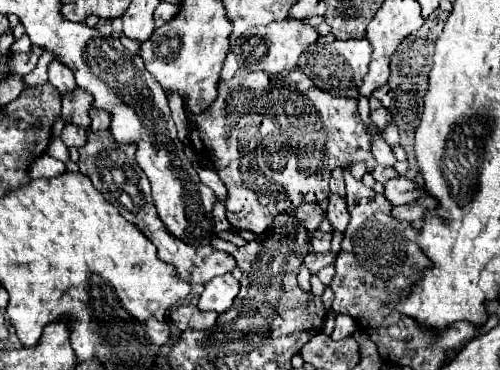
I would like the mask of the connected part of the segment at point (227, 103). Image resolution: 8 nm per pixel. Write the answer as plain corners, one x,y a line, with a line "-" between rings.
294,68
294,70
288,70
288,72
280,72
280,74
270,74
270,72
246,72
246,70
238,70
230,80
220,80
218,82
218,96
216,100
200,114
192,114
192,112
186,112
188,120
190,120
190,130
188,130
188,138
190,138
190,144
198,156
198,162
208,168
208,170
216,170
220,180
224,182
226,190
228,190
228,196
224,200
226,204
226,218
232,226
236,228
242,228
242,230
248,230
248,232
254,232
254,234
260,234
264,232
264,228
270,228
274,218
280,214
280,212
290,212
294,208
298,208
300,204
306,204
306,202
322,202
326,200
326,188
328,188
328,180
330,180
330,172
340,166
344,168
344,164
356,164
356,162
364,162
368,166
368,172
372,172
372,168
376,168
376,160
370,152
370,138
366,134
366,128
358,116
358,110
356,110
356,98
340,98
340,96
332,96
328,92
322,92
300,68

